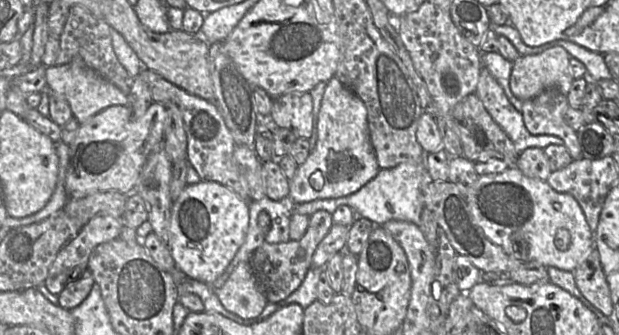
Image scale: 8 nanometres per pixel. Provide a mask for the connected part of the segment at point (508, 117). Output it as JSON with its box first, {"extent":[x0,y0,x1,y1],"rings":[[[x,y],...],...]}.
{"extent":[476,67,564,154],"rings":[[[486,67],[481,70],[476,94],[493,120],[512,140],[519,154],[530,147],[544,149],[551,144],[564,145],[556,136],[530,133],[522,114],[509,102],[504,90]]]}

